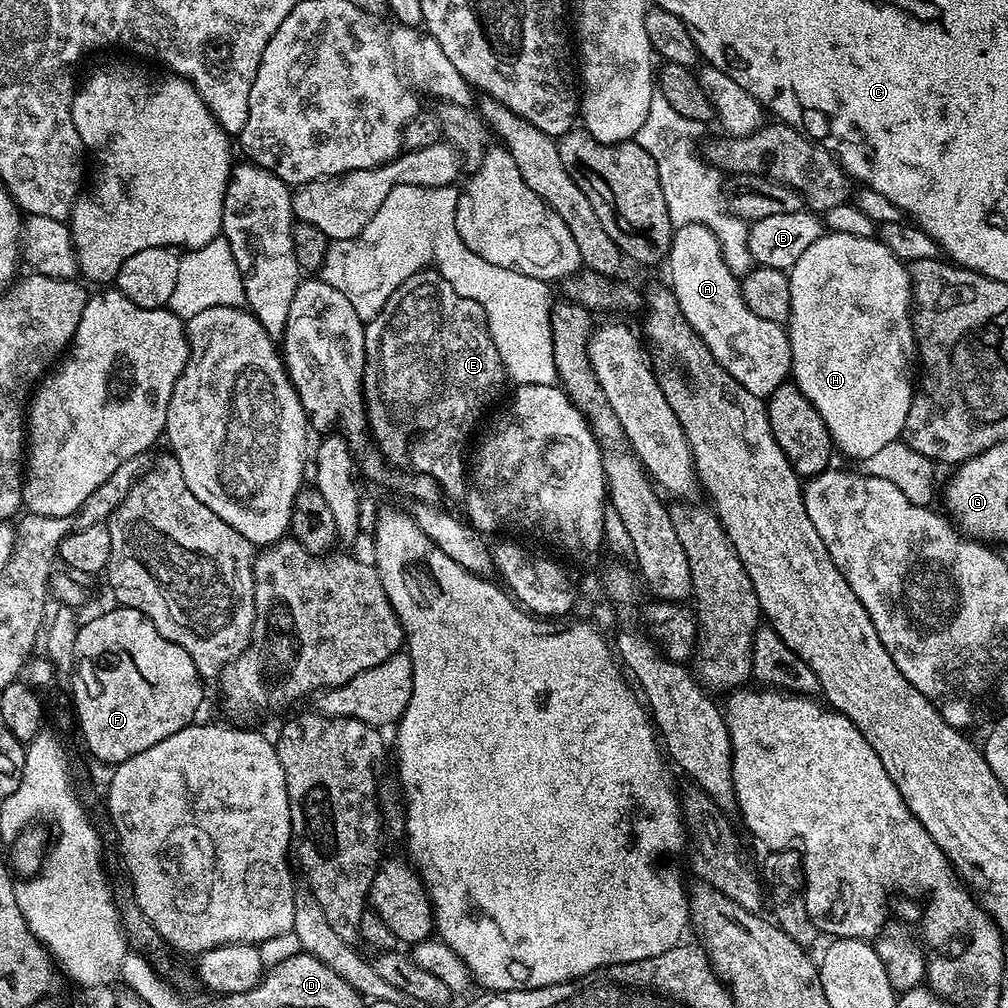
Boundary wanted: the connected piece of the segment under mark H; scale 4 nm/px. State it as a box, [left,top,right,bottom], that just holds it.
[786,231,918,462]

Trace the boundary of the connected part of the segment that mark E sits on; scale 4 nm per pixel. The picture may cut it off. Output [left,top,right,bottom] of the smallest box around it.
[364,270,506,497]

